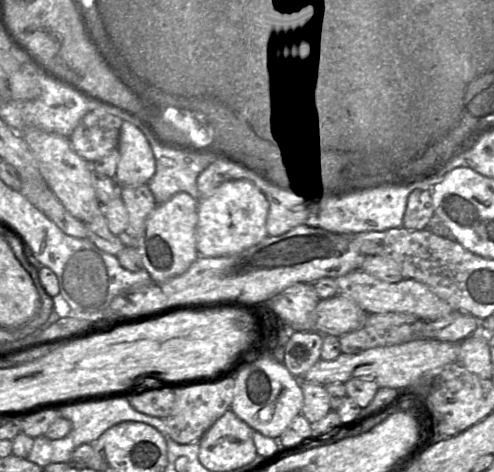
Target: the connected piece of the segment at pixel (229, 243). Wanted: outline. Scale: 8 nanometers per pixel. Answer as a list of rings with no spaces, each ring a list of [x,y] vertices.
[[[231,180],[221,184],[208,197],[198,202],[196,248],[199,256],[213,258],[240,253],[268,236],[266,220],[269,203],[263,192],[252,182]]]

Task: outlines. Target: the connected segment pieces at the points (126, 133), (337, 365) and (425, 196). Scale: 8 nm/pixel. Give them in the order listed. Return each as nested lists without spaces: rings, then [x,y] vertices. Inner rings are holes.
[[[124,122],[120,128],[119,162],[114,179],[122,186],[147,184],[155,174],[155,160],[143,133],[132,123]]]
[[[417,339],[410,342],[376,347],[359,354],[343,354],[332,361],[320,359],[302,377],[302,381],[321,384],[343,383],[353,378],[362,378],[377,383],[379,388],[388,387],[398,391],[403,387],[415,385],[426,373],[458,361],[460,342],[444,342],[437,339]]]
[[[416,189],[408,198],[402,227],[410,231],[426,230],[433,216],[434,204],[431,189]]]

